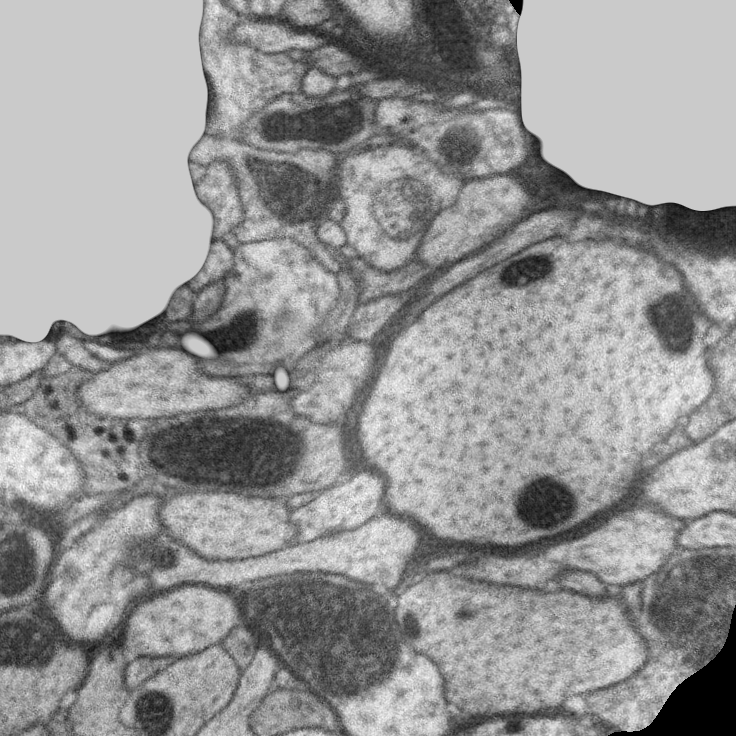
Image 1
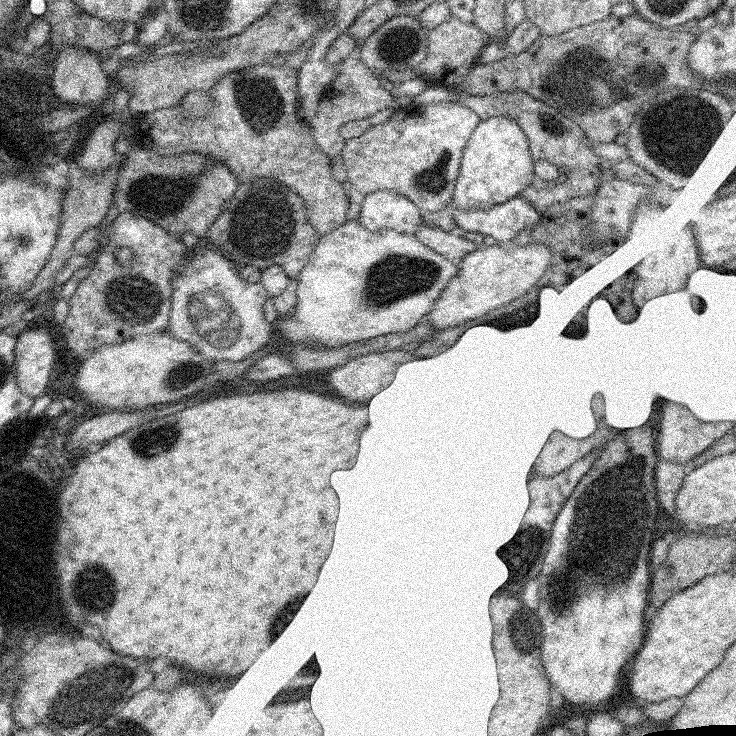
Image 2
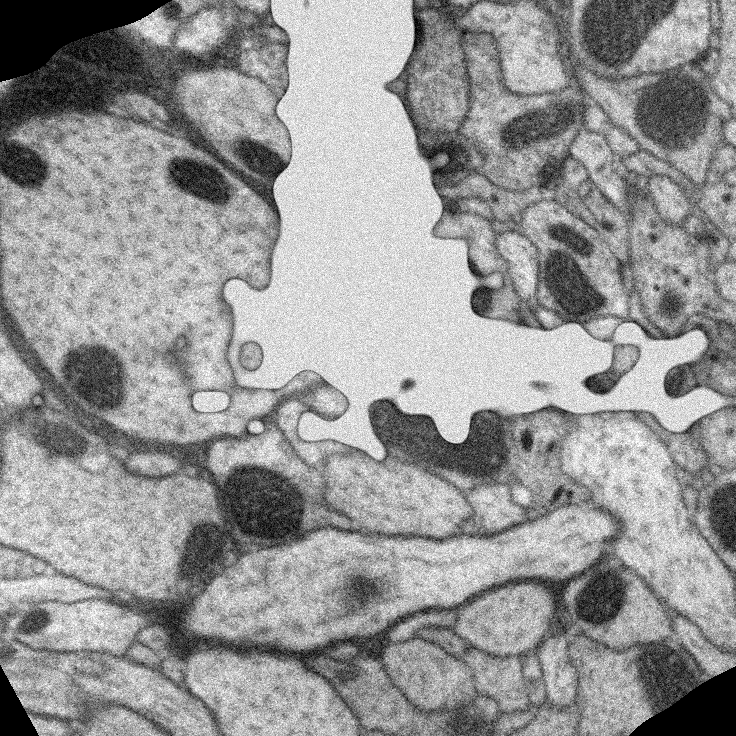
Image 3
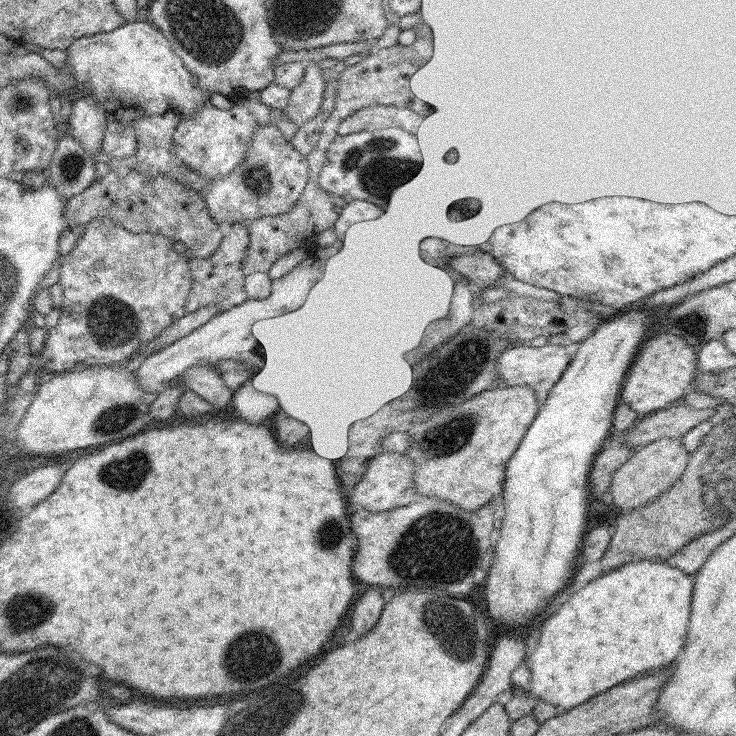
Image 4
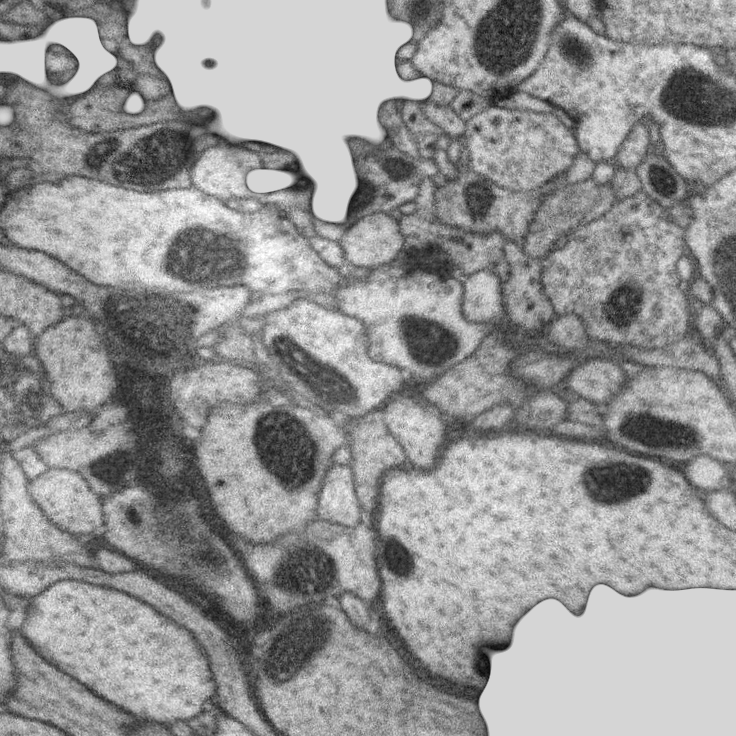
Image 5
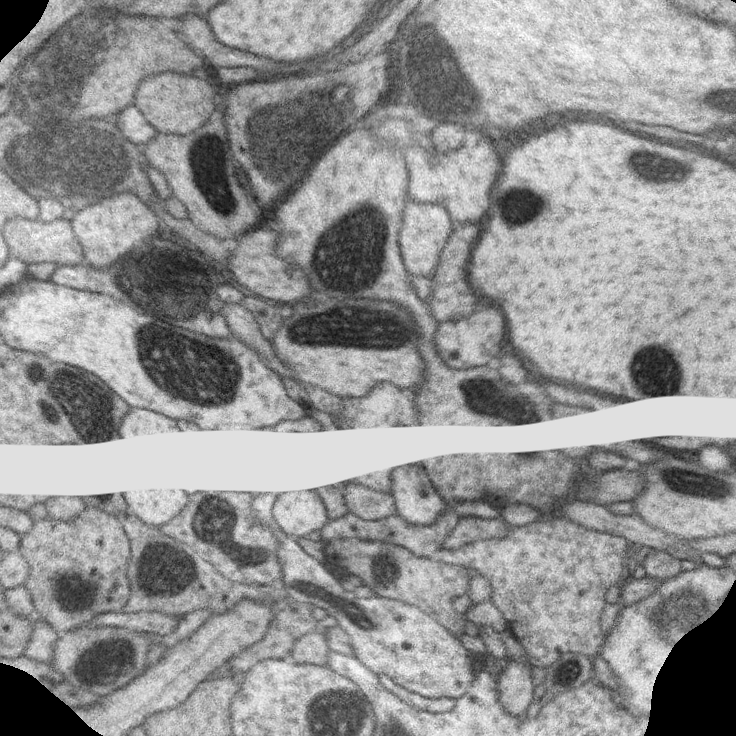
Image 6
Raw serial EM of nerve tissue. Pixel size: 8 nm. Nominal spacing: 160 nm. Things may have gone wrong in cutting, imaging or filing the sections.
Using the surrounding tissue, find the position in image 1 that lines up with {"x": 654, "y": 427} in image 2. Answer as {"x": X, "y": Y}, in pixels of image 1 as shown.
{"x": 195, "y": 586}

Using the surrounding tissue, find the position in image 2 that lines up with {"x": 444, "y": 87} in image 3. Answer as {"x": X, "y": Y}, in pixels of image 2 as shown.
{"x": 187, "y": 192}

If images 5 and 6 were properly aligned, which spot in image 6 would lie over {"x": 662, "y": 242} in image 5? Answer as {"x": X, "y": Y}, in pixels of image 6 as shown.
{"x": 573, "y": 625}

